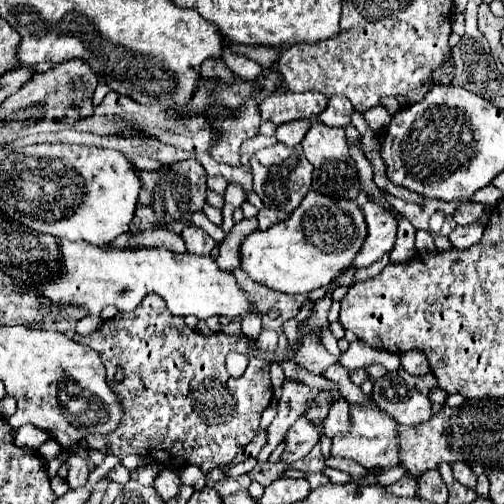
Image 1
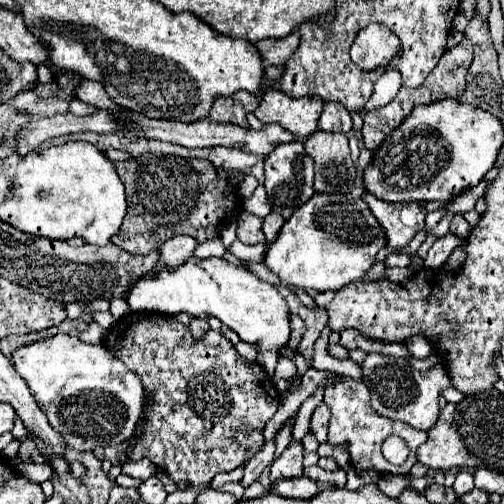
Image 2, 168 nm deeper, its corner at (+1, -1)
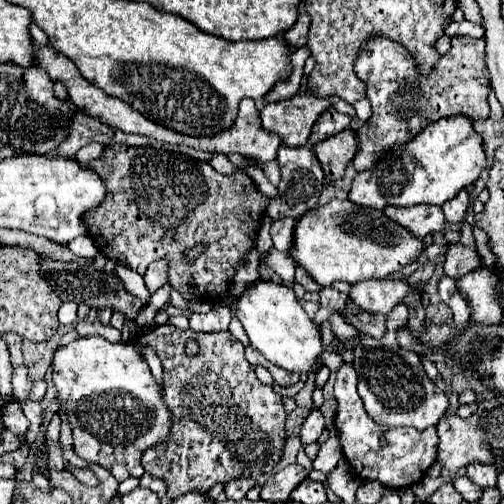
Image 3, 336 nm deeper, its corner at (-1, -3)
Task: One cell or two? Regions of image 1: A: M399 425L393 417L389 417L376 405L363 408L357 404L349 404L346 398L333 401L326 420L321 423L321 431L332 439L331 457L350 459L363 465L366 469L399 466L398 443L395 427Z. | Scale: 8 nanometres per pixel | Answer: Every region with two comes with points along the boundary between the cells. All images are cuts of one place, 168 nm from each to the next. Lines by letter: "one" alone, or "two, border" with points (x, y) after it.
A: two, border (351, 404), (349, 410), (351, 427), (347, 432), (340, 433), (331, 438)

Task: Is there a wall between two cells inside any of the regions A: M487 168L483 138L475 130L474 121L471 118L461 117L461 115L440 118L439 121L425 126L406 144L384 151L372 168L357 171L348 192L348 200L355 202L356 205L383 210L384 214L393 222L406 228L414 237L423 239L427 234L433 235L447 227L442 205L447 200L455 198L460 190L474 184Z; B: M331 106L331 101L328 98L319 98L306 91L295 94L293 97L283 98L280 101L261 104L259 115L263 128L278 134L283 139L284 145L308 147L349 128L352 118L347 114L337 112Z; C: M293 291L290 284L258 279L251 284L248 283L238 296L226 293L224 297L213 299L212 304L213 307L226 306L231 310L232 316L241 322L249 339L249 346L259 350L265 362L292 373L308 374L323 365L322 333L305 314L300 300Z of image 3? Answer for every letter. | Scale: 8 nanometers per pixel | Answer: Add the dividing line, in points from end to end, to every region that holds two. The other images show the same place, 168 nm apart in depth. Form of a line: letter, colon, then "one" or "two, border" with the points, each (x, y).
A: two, border (441, 207), (429, 203), (419, 203), (409, 206), (386, 205), (382, 209)
B: two, border (330, 107), (327, 107), (312, 125), (308, 140), (310, 145)
C: one

